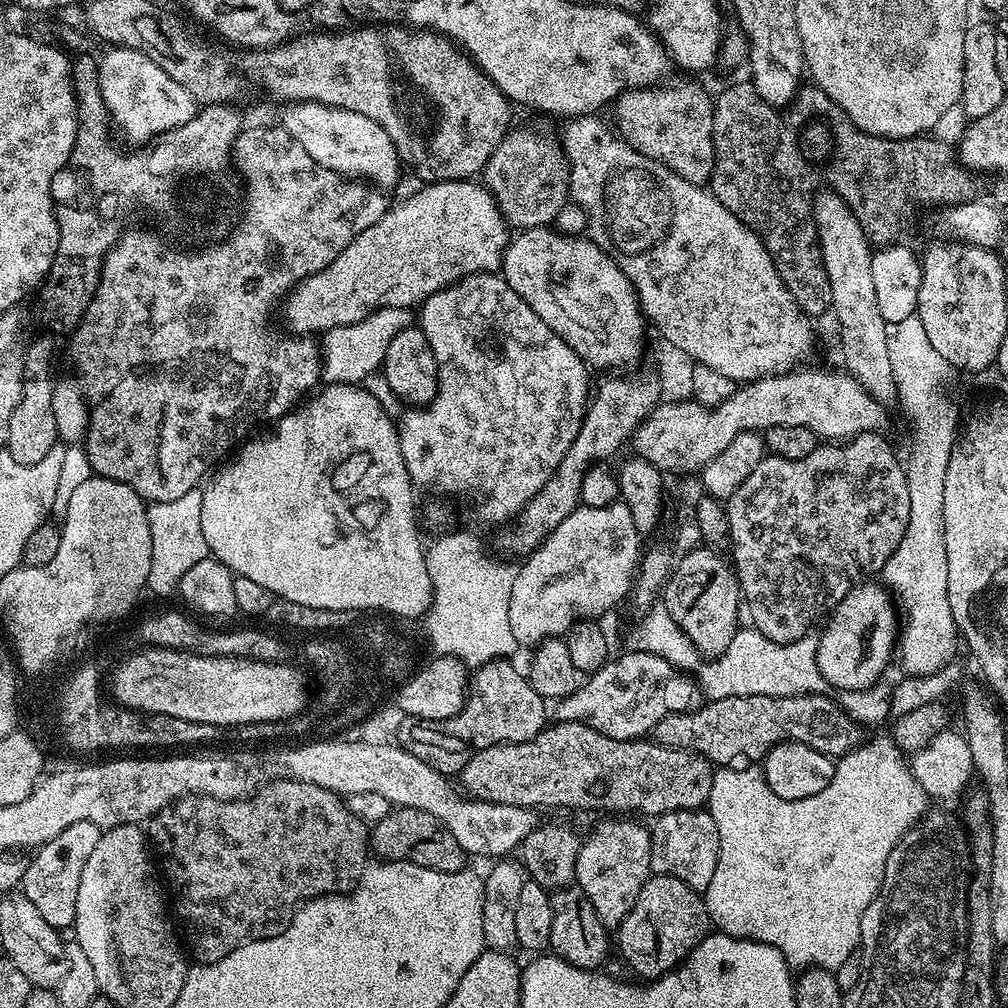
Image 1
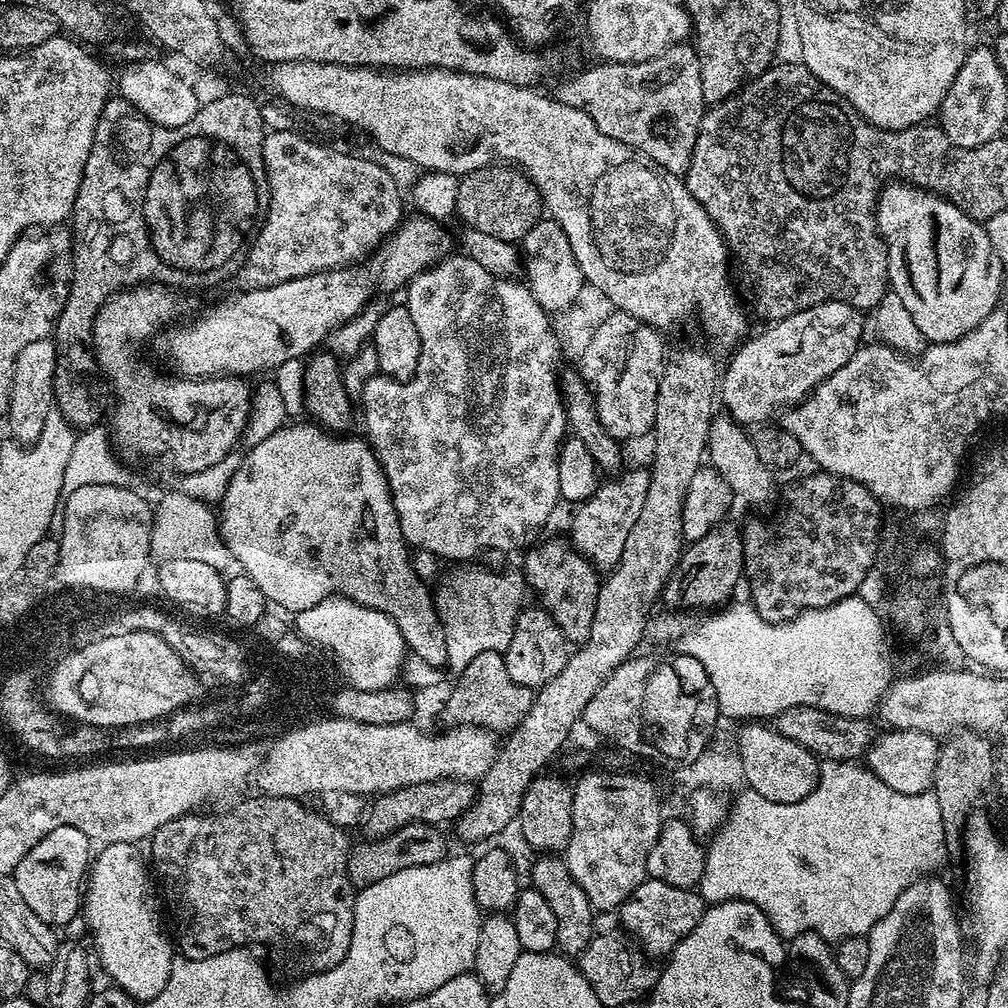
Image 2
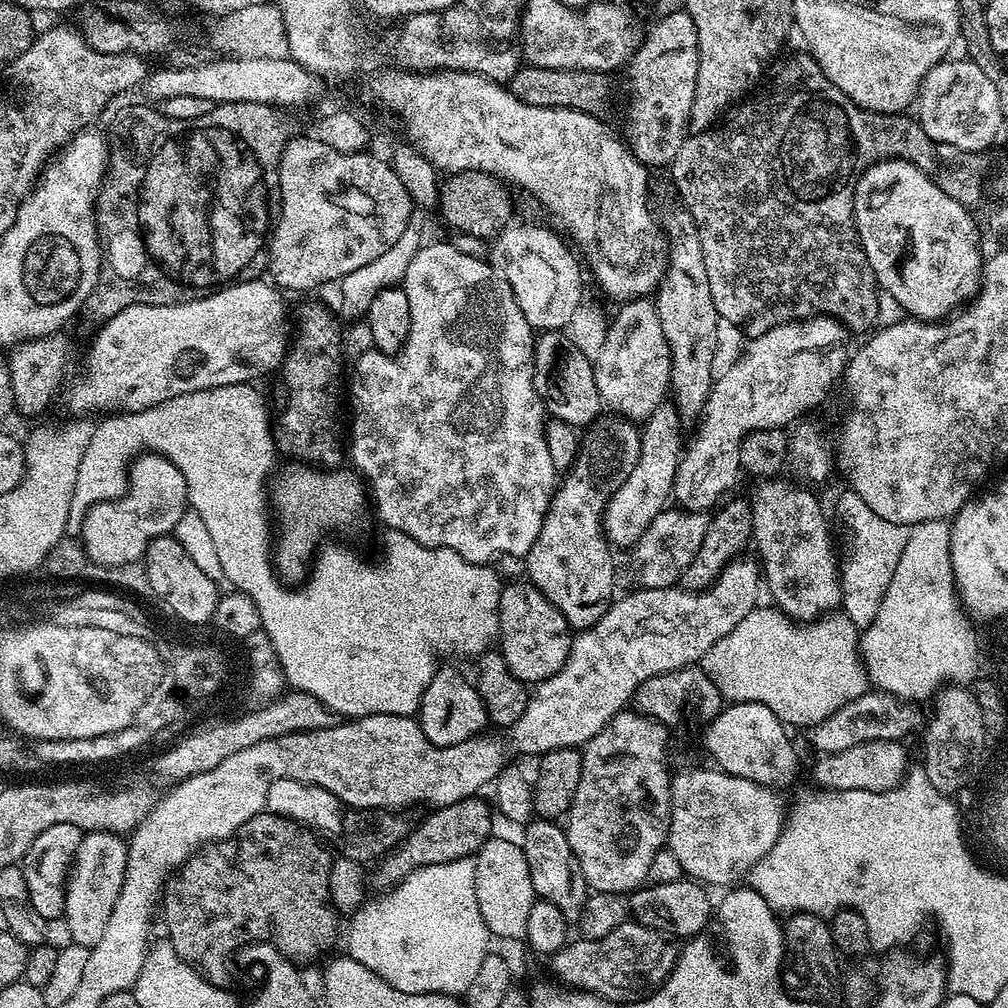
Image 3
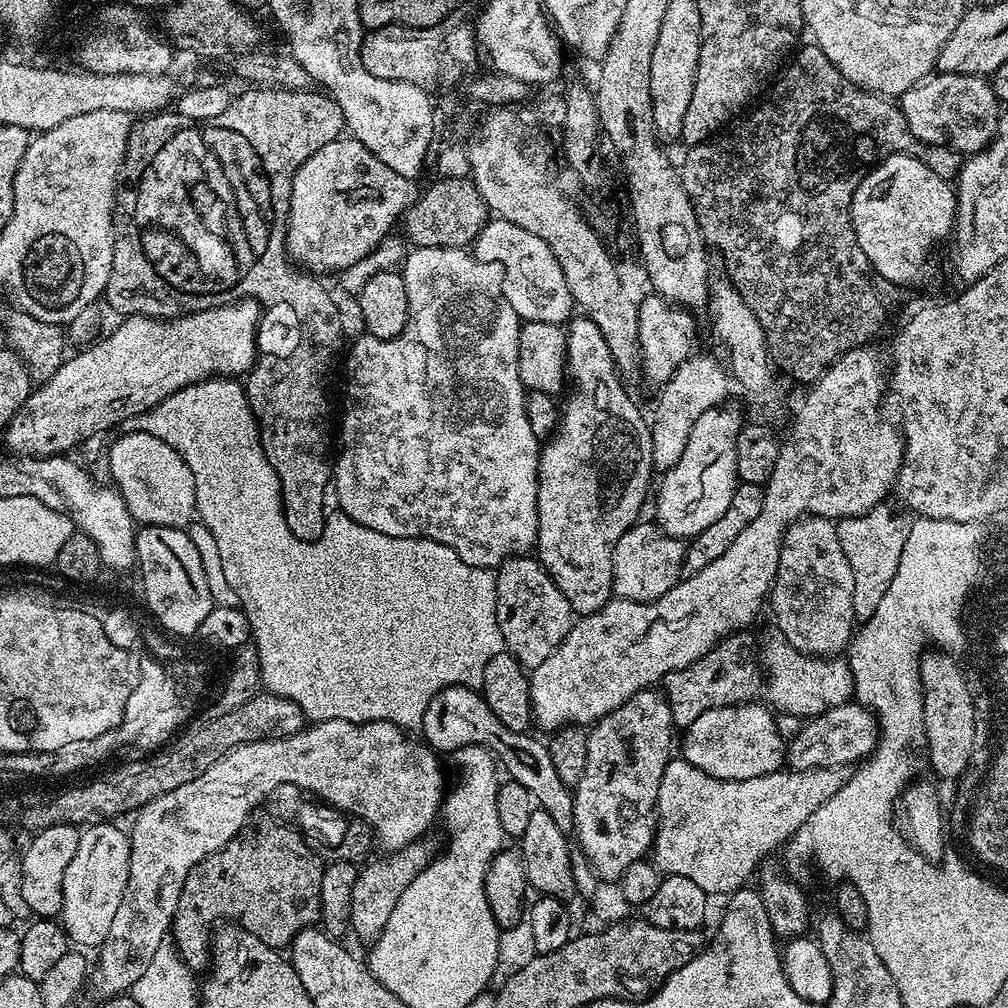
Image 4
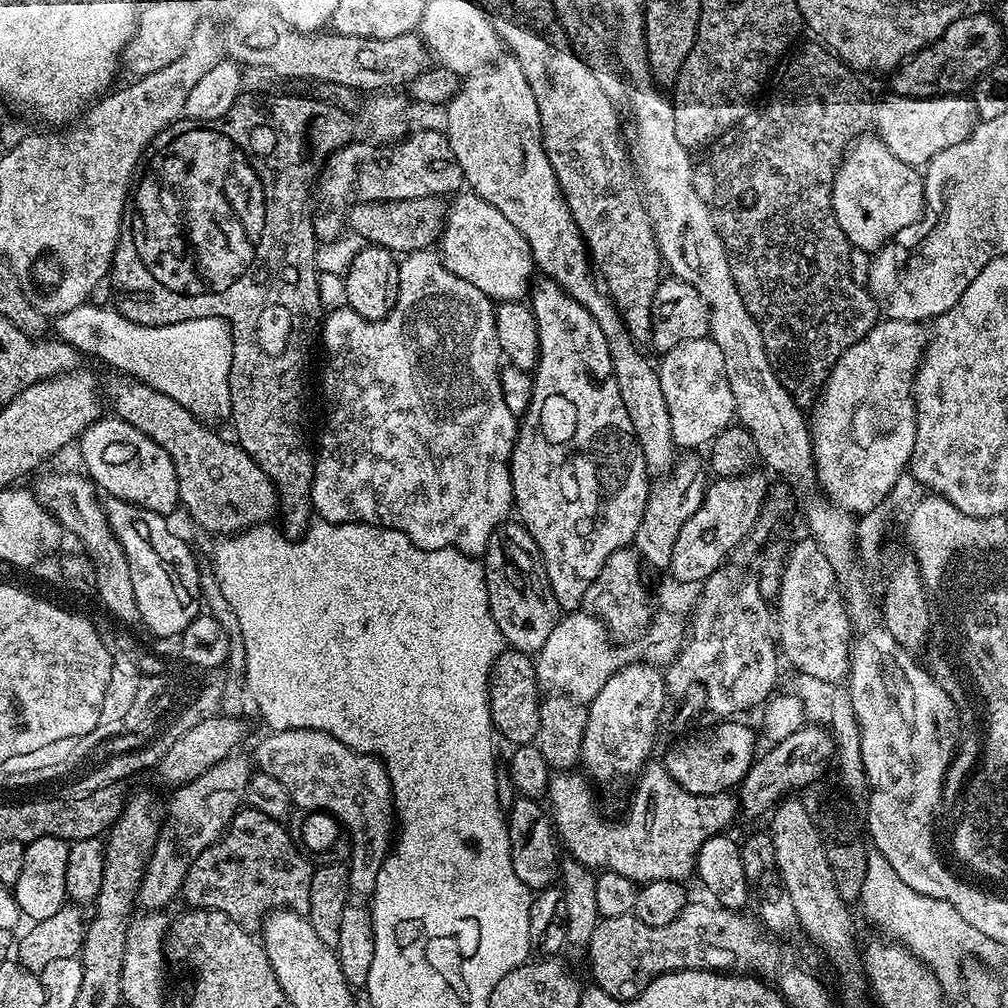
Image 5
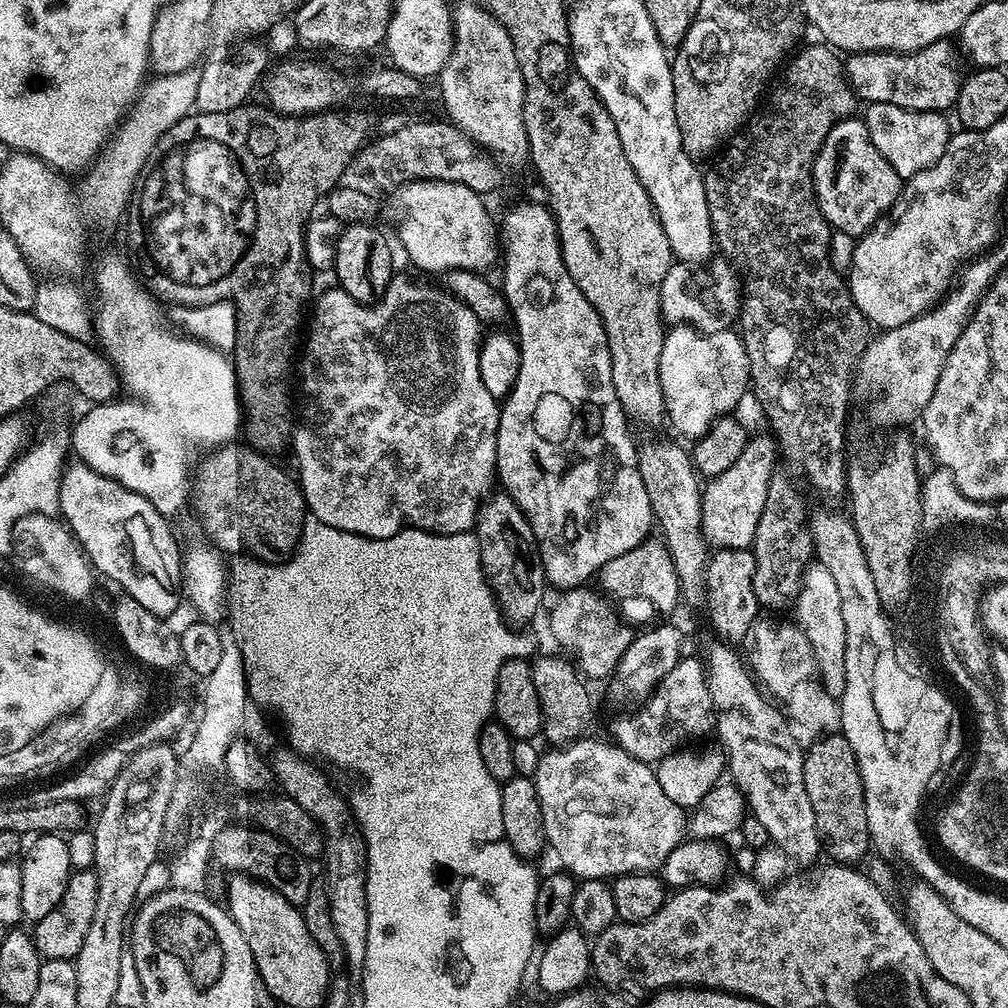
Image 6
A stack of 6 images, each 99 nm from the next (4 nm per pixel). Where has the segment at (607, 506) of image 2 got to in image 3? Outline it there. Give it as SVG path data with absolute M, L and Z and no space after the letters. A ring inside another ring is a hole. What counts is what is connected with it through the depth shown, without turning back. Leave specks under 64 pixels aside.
M665 402L655 408L643 421L640 433L640 457L631 465L628 477L621 482L608 497L604 505L604 535L609 545L635 545L640 535L654 522L659 512L665 511L664 504L673 495L676 471L679 469L682 455L680 446L680 424L682 416L677 405ZM632 472L632 473L631 473Z

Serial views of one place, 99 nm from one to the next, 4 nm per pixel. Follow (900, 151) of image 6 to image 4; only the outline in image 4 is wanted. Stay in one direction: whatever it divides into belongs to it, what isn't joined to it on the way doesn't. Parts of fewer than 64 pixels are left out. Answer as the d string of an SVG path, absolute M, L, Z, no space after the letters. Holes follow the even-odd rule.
M961 72L929 74L899 97L898 107L921 144L944 144L961 154L971 154L981 152L996 134L998 101L991 83L982 76Z

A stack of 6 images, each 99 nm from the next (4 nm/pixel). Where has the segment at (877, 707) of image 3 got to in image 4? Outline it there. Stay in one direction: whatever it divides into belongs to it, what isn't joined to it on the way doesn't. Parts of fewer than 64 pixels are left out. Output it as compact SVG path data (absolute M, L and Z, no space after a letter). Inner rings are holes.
M859 702L834 705L814 717L805 719L801 724L804 725L797 730L796 737L792 742L790 740L786 748L787 767L798 772L811 768L853 765L877 745L877 717Z

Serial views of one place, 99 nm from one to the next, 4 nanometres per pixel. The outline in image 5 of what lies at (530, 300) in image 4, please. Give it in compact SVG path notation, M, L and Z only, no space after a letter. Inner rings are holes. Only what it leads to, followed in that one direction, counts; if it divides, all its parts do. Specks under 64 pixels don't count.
M465 191L465 196L457 195L456 201L453 204L449 203L446 208L446 219L444 222L444 230L440 233L438 241L438 255L444 262L444 268L450 270L454 274L458 274L458 278L466 278L466 282L470 282L470 286L478 286L478 290L482 290L482 294L486 294L488 299L493 302L501 301L523 301L530 292L530 281L533 279L532 272L534 273L534 261L532 259L532 251L526 242L526 238L520 231L503 216L500 211L494 210L494 206L490 206L490 202L486 202L482 198L478 198L472 191Z

